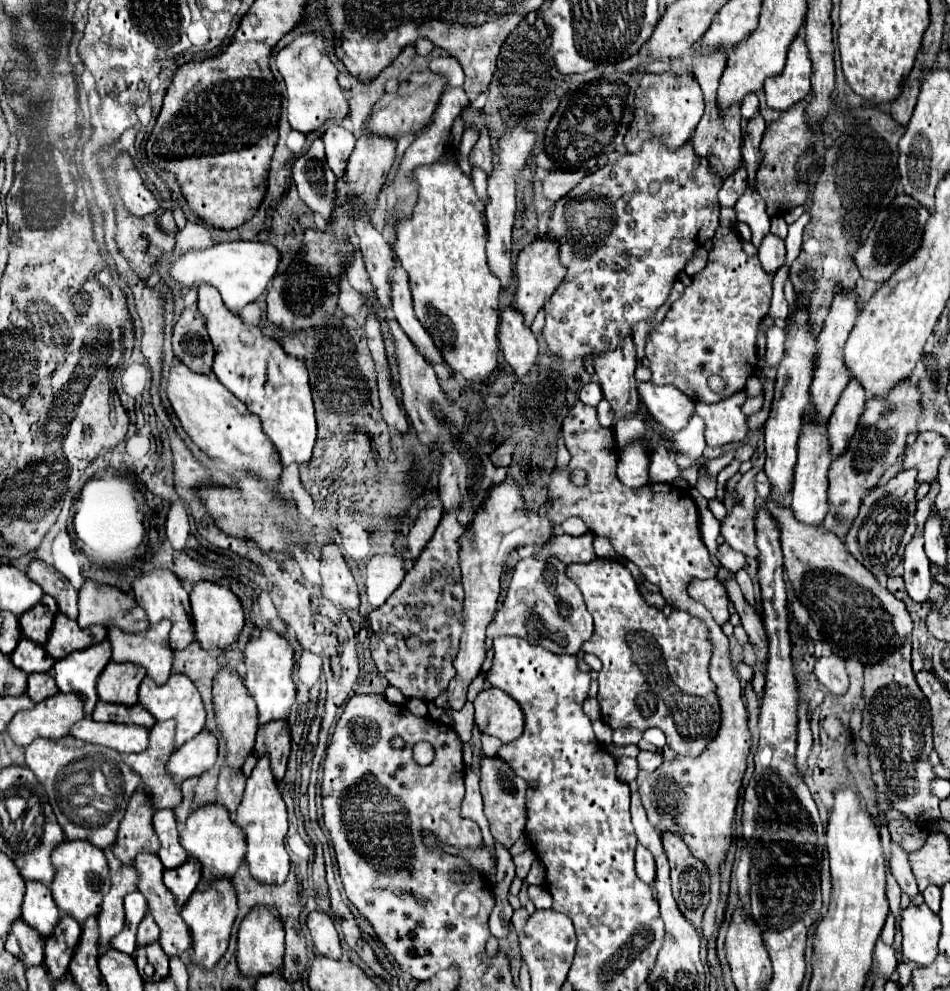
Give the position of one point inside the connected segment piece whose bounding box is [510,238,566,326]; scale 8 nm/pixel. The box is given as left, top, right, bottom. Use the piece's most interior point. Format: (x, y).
(538, 272)

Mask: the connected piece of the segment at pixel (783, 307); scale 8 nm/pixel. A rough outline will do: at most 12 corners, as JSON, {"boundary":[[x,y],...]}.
{"boundary":[[788,266],[774,276],[774,296],[768,314],[786,320],[790,310],[784,298]]}

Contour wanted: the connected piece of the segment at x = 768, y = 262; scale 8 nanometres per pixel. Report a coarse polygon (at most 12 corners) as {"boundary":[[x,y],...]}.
{"boundary":[[768,234],[758,256],[766,272],[786,260],[784,240]]}

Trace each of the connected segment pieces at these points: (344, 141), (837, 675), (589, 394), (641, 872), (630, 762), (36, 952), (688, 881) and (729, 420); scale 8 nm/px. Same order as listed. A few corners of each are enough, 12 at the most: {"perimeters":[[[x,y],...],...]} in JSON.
{"perimeters":[[[344,126],[324,132],[326,158],[340,178],[356,138]],[[834,654],[816,660],[814,676],[832,694],[844,694],[848,674]],[[590,382],[580,390],[580,400],[596,406],[602,400],[598,382]],[[642,844],[636,848],[636,874],[654,882],[656,862]],[[635,758],[617,761],[617,777],[624,783],[637,778]],[[16,920],[6,950],[26,968],[42,966],[44,940],[36,930]],[[678,832],[662,842],[678,908],[696,928],[710,902],[710,872]],[[746,394],[696,404],[706,444],[720,448],[746,438],[740,410]]]}

